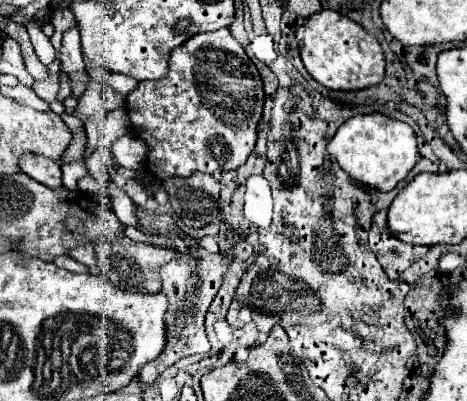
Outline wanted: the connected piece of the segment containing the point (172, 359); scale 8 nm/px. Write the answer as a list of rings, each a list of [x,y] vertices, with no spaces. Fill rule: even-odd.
[[[196,239],[194,243],[198,249],[194,251],[190,247],[190,243],[186,243],[188,253],[176,253],[176,259],[166,263],[164,267],[160,267],[160,279],[162,279],[162,293],[168,297],[168,311],[166,311],[166,327],[168,327],[168,343],[164,347],[164,351],[160,353],[160,357],[156,357],[152,363],[146,363],[140,369],[138,379],[142,383],[152,383],[166,367],[174,365],[178,359],[186,357],[186,355],[194,355],[194,353],[208,353],[210,351],[210,343],[208,337],[204,333],[204,317],[206,311],[210,307],[210,303],[214,301],[224,273],[230,269],[230,263],[234,257],[246,261],[252,255],[252,245],[246,241],[240,241],[234,245],[234,249],[230,249],[228,253],[210,253],[206,251],[200,241]]]

